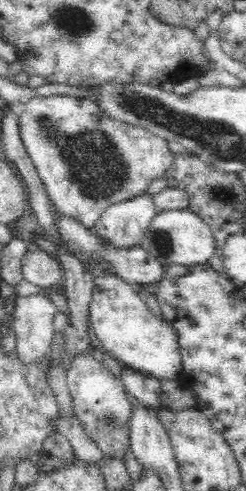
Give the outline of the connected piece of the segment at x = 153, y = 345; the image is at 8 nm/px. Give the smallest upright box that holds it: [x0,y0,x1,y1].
[88,272,182,379]

